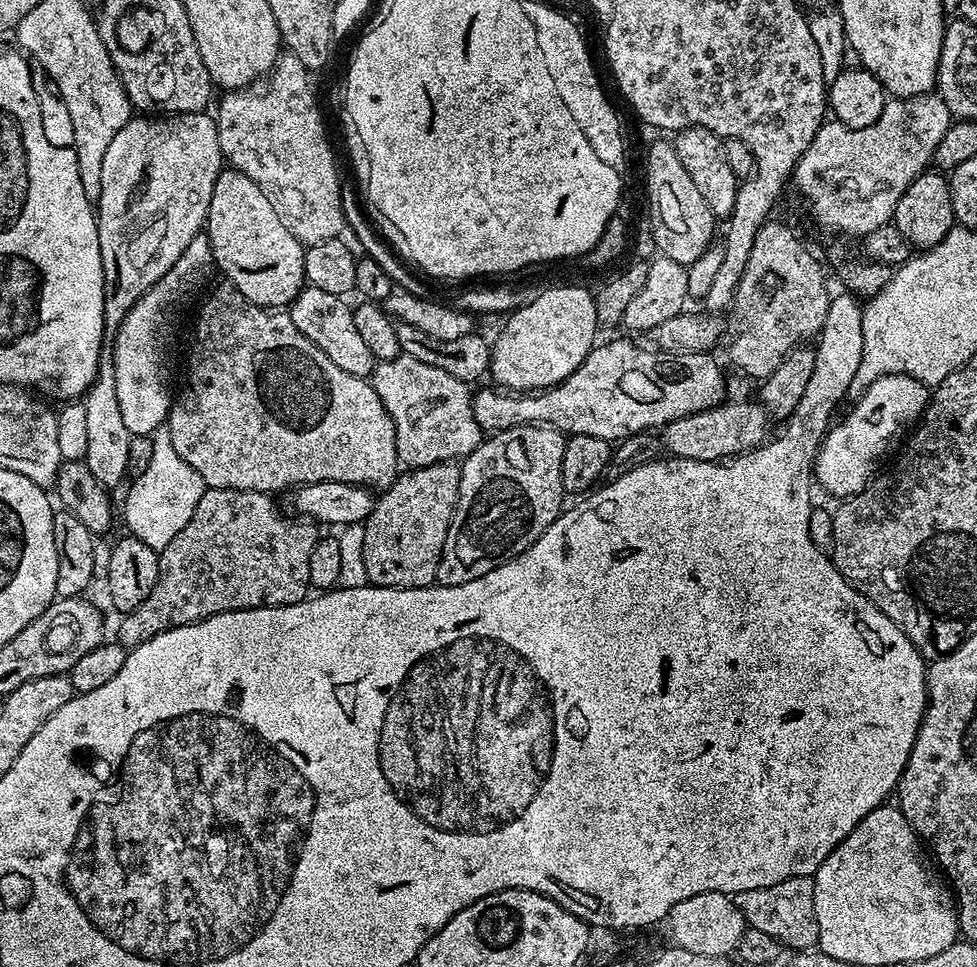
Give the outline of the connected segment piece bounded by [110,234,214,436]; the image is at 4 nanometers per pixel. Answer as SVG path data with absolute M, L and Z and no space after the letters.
M207 235L195 236L190 246L182 250L182 258L178 258L178 262L174 262L174 266L170 266L170 270L166 270L166 274L162 274L162 278L158 278L158 282L150 290L146 290L142 298L138 298L130 314L126 314L119 330L114 333L116 342L110 355L118 390L118 407L129 436L151 436L167 421L174 399L174 388L168 383L172 380L172 343L176 340L176 315L179 314L180 307L207 282L211 272L214 272L214 261Z

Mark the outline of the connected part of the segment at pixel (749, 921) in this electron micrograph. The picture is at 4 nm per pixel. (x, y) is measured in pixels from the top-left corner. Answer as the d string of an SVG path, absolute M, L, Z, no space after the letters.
M810 876L786 878L774 886L758 890L742 890L734 896L744 923L762 934L770 934L788 950L812 950L819 945L818 918L814 918L814 882Z

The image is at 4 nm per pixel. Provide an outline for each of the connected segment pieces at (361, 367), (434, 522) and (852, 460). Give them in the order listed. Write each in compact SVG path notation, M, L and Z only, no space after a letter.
M305 286L292 299L290 305L292 321L303 336L310 338L310 342L314 342L314 346L318 346L322 354L330 358L330 362L334 362L334 366L346 370L346 374L368 378L371 377L378 362L374 354L370 354L359 330L354 327L354 314L348 302L343 296L335 296L326 290Z
M449 462L401 471L392 485L379 493L378 499L373 503L372 513L363 522L362 562L366 562L369 585L377 588L430 588L436 584L459 485L460 464Z
M901 372L880 376L861 396L855 397L856 405L845 414L844 421L833 423L824 435L816 453L815 483L835 498L858 494L881 467L880 459L887 454L888 447L923 417L929 399L929 385L912 376Z

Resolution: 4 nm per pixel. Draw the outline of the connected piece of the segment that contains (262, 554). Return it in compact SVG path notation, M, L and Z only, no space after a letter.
M205 487L202 498L198 498L198 507L194 509L194 518L170 542L170 546L159 549L160 569L158 570L158 582L154 582L154 590L150 590L150 598L142 602L132 612L123 613L119 617L120 629L117 630L115 639L131 650L142 642L154 638L171 628L195 624L197 620L209 620L211 616L217 616L223 612L241 612L247 608L281 608L283 604L297 604L310 596L310 550L314 550L318 539L317 525L307 518L297 518L295 515L283 516L280 508L275 504L273 497L267 492L251 492L250 490L234 490L233 488L209 488Z

